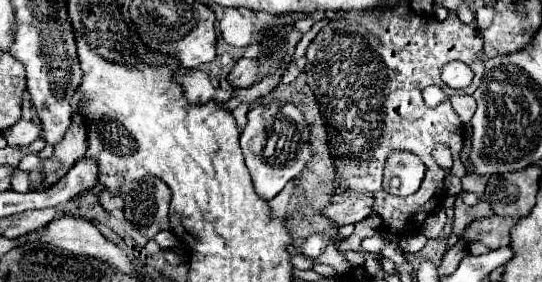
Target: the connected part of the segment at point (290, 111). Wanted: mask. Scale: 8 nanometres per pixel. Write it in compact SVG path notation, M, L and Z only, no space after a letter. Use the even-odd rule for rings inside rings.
M255 103L247 113L247 125L241 133L241 149L245 163L251 171L255 191L263 199L273 199L289 179L295 179L309 159L311 151L311 125L305 121L303 111L295 103ZM295 139L295 141L293 141Z

